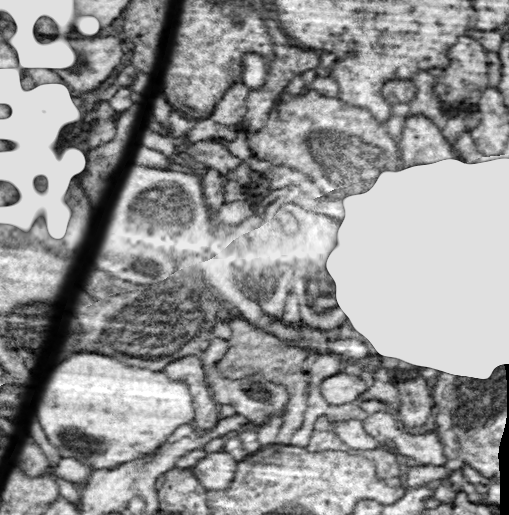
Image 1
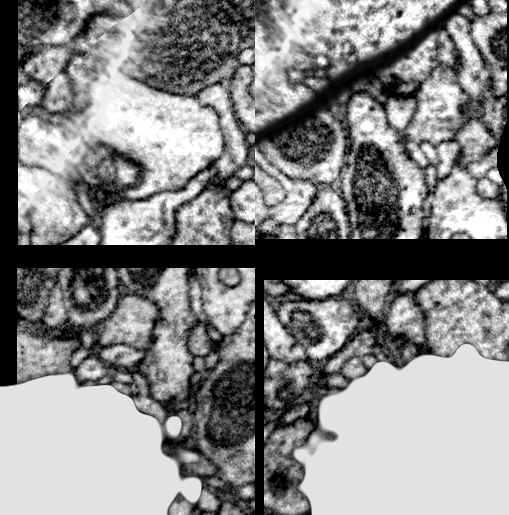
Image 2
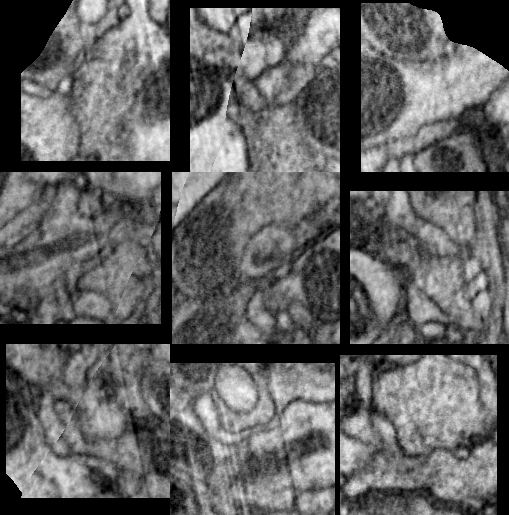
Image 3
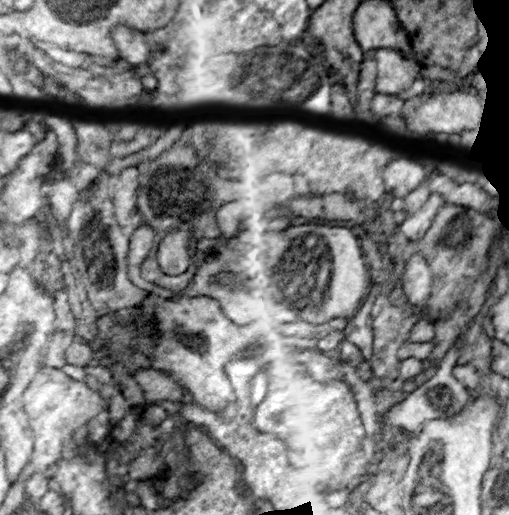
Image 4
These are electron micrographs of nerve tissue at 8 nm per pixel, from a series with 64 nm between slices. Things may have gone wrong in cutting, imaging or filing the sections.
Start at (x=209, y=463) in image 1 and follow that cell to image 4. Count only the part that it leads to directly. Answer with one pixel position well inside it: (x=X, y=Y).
(x=131, y=44)

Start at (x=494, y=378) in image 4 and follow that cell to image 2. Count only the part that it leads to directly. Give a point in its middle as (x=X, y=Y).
(x=280, y=346)

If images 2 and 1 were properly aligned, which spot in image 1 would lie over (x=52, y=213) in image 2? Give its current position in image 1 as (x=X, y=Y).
(x=25, y=489)

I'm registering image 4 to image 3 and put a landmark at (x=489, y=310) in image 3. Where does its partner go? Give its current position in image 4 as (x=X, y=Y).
(x=406, y=379)

